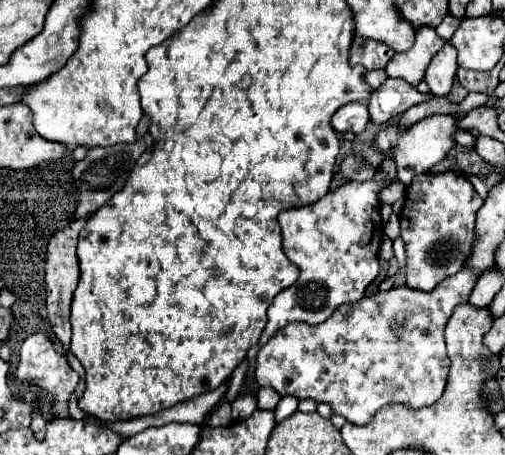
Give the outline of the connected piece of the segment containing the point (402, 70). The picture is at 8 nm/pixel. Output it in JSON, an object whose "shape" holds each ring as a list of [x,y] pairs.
{"shape":[[[431,26],[417,28],[415,46],[407,52],[395,54],[387,64],[385,72],[389,74],[389,78],[403,78],[411,86],[417,86],[423,80],[433,54],[443,46],[443,42],[445,40],[435,34],[435,28]]]}

